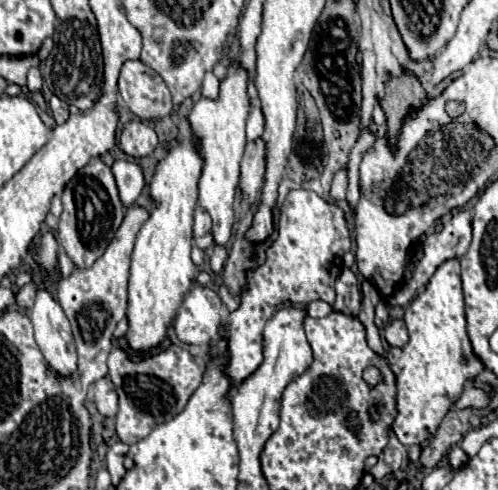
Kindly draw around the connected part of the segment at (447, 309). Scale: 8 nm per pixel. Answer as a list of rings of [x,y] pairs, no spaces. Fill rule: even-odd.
[[[444,262],[424,294],[418,294],[404,312],[404,322],[410,332],[410,342],[402,348],[388,350],[388,364],[396,376],[396,418],[392,430],[404,446],[428,446],[442,418],[460,398],[464,384],[472,382],[482,370],[482,360],[474,354],[464,316],[464,296],[460,282],[460,262]]]

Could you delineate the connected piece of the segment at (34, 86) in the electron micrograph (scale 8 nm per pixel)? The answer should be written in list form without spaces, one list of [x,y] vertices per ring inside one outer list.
[[[30,68],[28,70],[28,82],[26,82],[26,86],[28,86],[30,92],[40,92],[40,88],[42,88],[42,76],[40,76],[38,68]]]

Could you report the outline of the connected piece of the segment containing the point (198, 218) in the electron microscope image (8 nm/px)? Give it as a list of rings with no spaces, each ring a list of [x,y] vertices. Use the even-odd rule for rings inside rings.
[[[198,204],[194,212],[194,236],[204,236],[212,230],[212,218],[210,214]]]

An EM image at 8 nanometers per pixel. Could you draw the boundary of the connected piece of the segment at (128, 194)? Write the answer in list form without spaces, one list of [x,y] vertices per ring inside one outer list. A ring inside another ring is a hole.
[[[116,160],[112,166],[112,174],[118,184],[120,200],[124,206],[132,206],[144,188],[144,176],[136,162]]]

